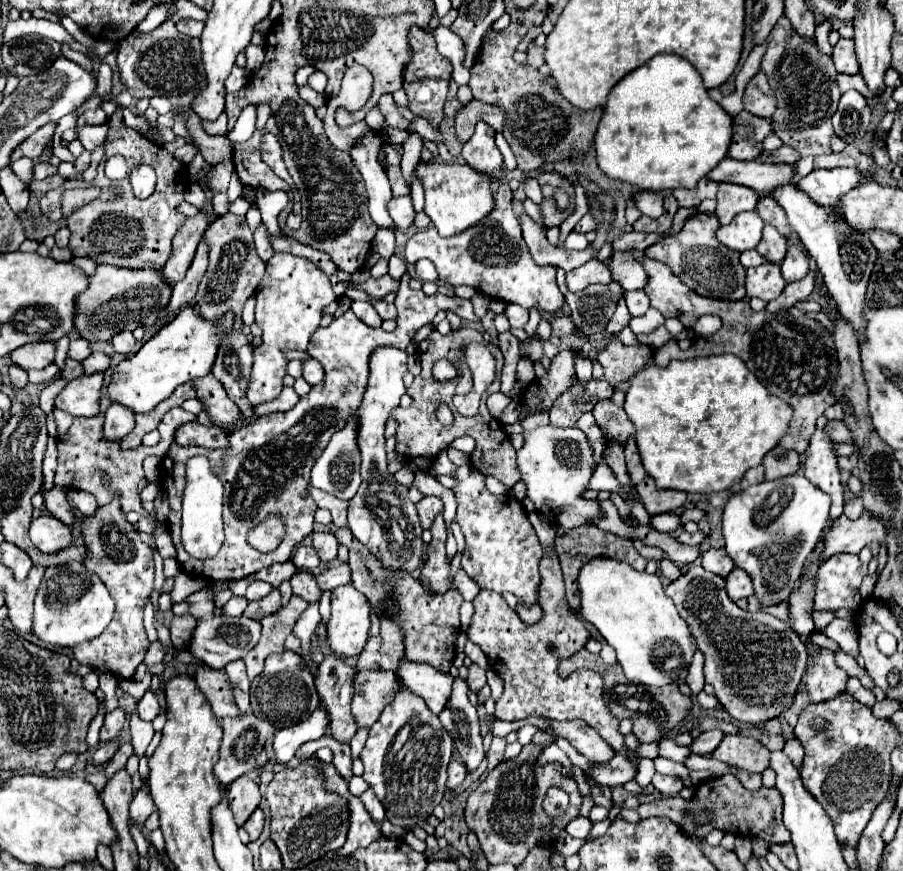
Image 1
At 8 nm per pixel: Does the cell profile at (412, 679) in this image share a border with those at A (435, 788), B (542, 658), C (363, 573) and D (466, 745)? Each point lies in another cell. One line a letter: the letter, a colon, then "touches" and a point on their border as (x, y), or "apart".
A: touches (419, 697)
B: apart
C: touches (426, 663)
D: touches (448, 697)

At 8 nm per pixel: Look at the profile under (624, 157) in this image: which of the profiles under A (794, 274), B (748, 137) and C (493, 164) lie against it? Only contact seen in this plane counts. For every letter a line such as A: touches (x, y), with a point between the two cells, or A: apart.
A: apart
B: touches (730, 137)
C: apart

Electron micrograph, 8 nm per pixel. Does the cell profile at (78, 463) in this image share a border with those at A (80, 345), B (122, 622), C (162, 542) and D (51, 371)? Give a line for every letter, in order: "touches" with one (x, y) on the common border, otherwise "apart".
A: apart
B: touches (118, 502)
C: apart
D: apart

